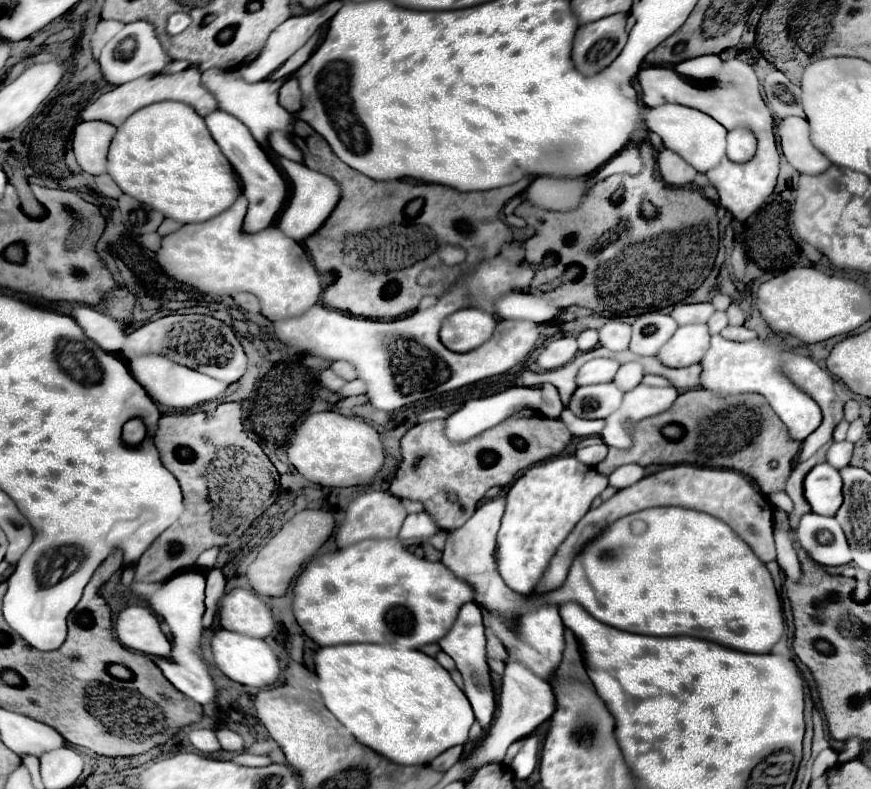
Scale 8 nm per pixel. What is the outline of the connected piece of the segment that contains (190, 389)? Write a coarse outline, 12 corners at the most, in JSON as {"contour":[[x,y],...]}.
{"contour":[[160,354],[132,358],[142,388],[172,388],[176,410],[216,400],[226,382]]}

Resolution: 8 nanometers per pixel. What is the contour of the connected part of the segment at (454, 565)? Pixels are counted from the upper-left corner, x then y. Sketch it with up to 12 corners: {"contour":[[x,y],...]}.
{"contour":[[506,498],[448,534],[442,562],[474,602],[516,620],[524,598],[496,570]]}

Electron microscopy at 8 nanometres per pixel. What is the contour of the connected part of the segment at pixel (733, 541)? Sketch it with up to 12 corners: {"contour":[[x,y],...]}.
{"contour":[[646,508],[538,602],[766,654],[768,568],[722,520]]}

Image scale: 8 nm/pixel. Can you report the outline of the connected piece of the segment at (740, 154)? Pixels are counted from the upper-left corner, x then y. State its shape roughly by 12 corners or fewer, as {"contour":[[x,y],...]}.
{"contour":[[750,130],[728,132],[726,156],[732,162],[748,162],[756,152]]}

